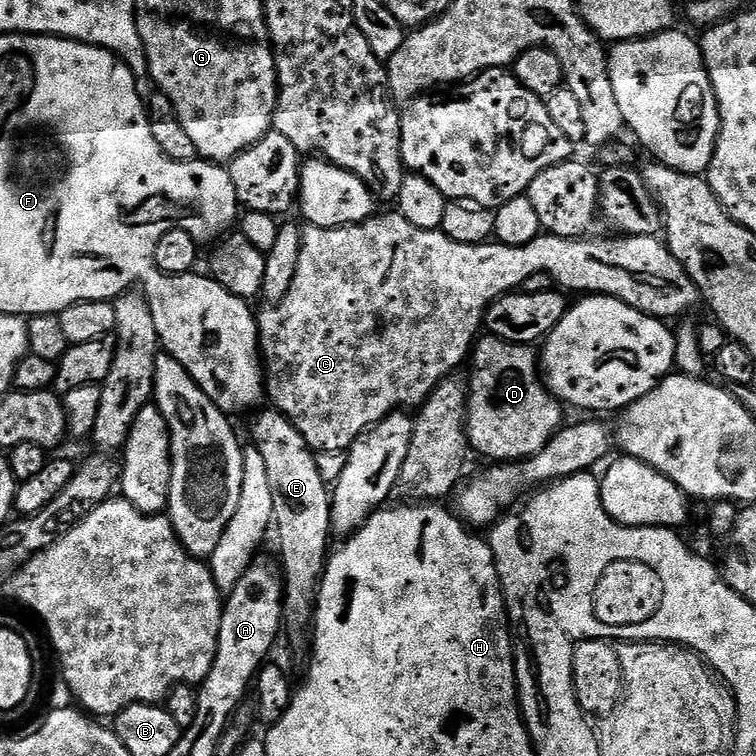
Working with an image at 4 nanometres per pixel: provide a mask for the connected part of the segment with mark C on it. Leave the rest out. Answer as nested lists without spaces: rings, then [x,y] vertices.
[[[392,210],[389,216],[373,214],[368,220],[360,224],[351,224],[345,228],[313,228],[305,227],[300,233],[300,253],[298,254],[298,270],[294,270],[294,282],[290,291],[282,297],[277,304],[265,307],[265,312],[259,313],[256,330],[258,333],[258,351],[262,357],[264,370],[264,383],[266,396],[271,407],[287,418],[306,438],[306,442],[316,452],[343,452],[356,441],[368,428],[373,428],[382,418],[397,410],[416,410],[428,399],[436,387],[442,381],[449,379],[452,372],[460,363],[462,365],[469,359],[473,345],[482,332],[482,321],[488,313],[488,307],[499,296],[507,296],[515,293],[526,278],[534,278],[534,274],[546,274],[551,278],[553,285],[561,289],[569,288],[576,294],[595,294],[597,296],[612,296],[615,300],[621,300],[644,312],[647,316],[657,318],[669,318],[668,316],[680,316],[688,312],[697,303],[701,303],[700,291],[696,288],[686,270],[674,258],[674,254],[668,249],[667,243],[656,236],[626,236],[621,235],[620,240],[592,240],[593,238],[562,238],[561,236],[549,236],[541,234],[535,236],[530,242],[522,246],[510,246],[499,242],[485,242],[483,244],[463,244],[454,242],[445,232],[439,230],[422,230],[400,215],[399,211]]]

